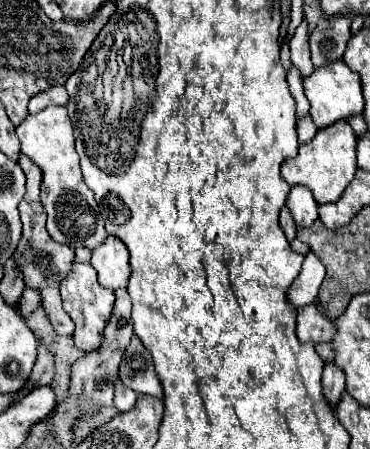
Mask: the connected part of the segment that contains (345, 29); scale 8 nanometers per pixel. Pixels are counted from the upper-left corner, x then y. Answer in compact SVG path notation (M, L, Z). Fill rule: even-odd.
M334 17L324 19L316 25L316 29L310 35L310 47L312 47L312 63L314 67L322 67L326 63L338 61L344 55L344 49L348 45L350 35L350 17Z

